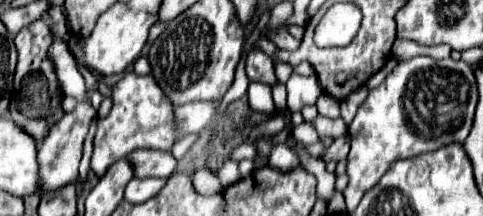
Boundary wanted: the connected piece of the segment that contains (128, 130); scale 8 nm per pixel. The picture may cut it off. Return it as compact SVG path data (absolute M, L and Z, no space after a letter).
M127 73L115 87L113 93L113 109L107 117L99 119L97 135L93 141L93 157L91 169L101 177L107 171L107 163L111 165L117 159L127 157L127 153L135 149L157 149L171 151L175 141L179 139L175 133L175 111L173 103L163 97L155 77Z

